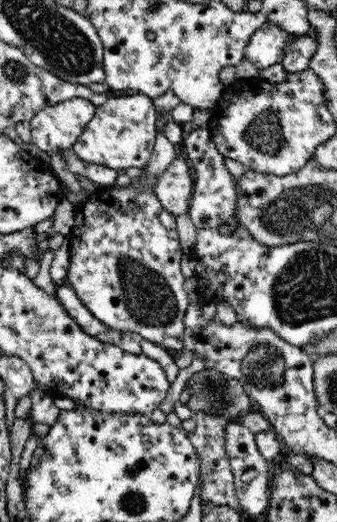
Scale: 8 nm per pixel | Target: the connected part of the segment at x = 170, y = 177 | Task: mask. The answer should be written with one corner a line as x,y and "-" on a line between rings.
180,154
168,165
168,171
160,177
155,195
164,212
177,218
189,213
192,192
193,181
188,174
184,155

